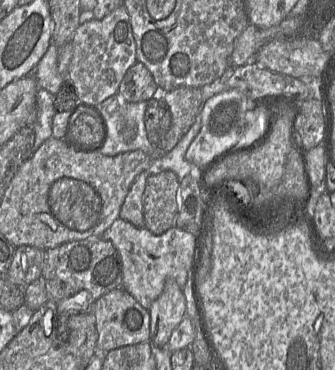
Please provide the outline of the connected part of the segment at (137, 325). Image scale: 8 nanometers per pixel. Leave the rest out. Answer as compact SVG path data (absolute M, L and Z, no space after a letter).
M123 287L116 288L101 296L92 305L98 333L97 351L107 353L123 346L150 341L149 310L140 305L137 300Z

